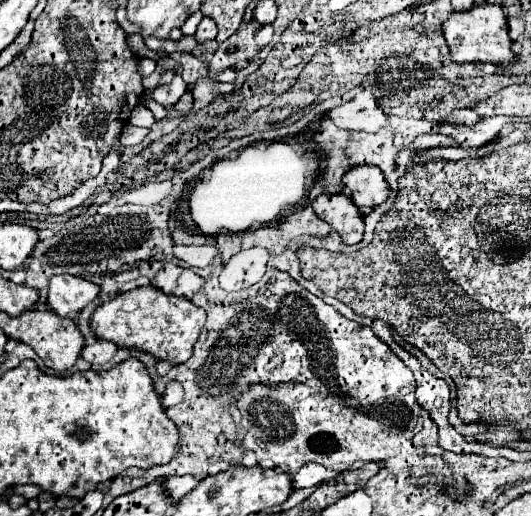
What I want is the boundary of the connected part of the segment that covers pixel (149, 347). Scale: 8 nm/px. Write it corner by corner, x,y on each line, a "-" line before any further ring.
140,286
130,292
118,294
108,302
100,304
90,316
90,328
94,336
114,342
120,348
138,348
174,366
184,364
190,358
204,322
204,308
196,306
188,298
168,296
152,286

